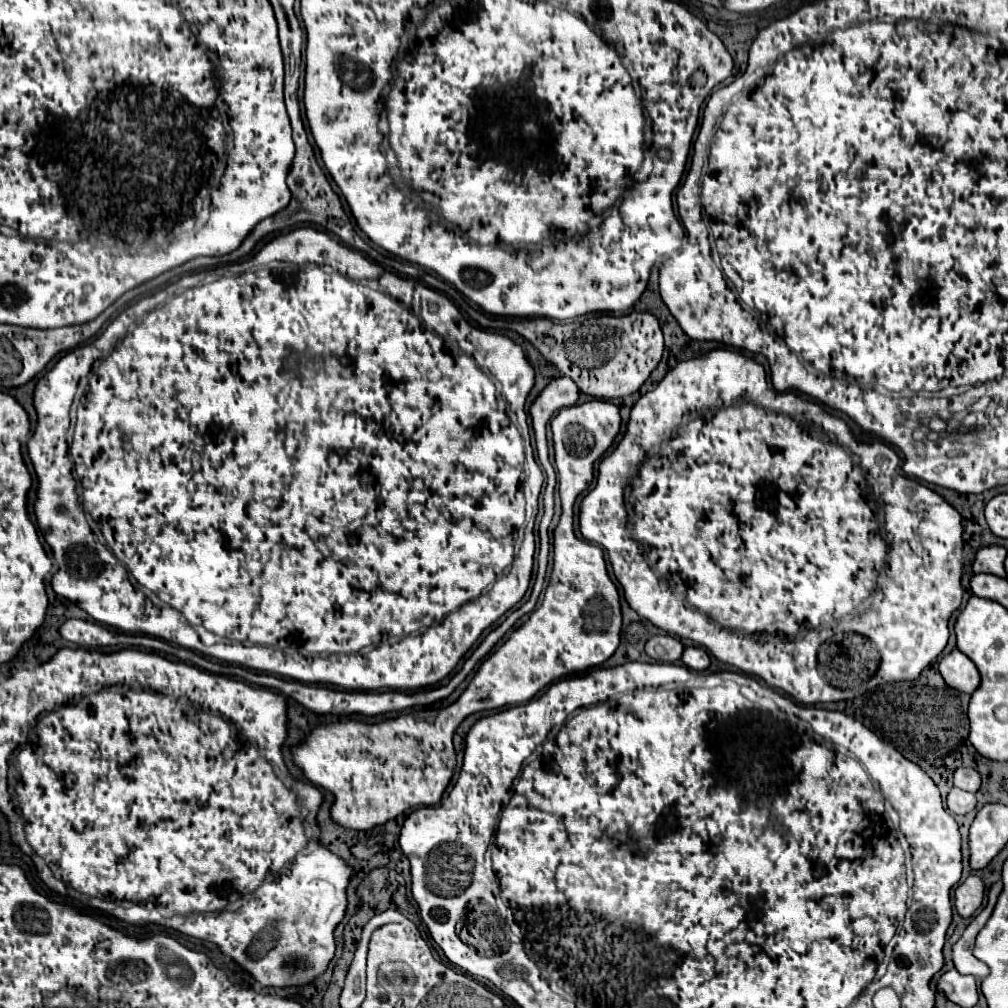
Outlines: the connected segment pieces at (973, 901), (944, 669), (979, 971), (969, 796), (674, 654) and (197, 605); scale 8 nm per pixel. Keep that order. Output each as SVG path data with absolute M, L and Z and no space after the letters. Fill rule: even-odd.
M968 876L954 892L954 906L962 918L970 918L982 904L984 882L978 876Z
M954 648L950 654L946 654L940 662L940 674L946 680L948 686L952 686L954 690L972 694L978 684L980 684L980 674L978 668L974 666L974 662L962 654L958 648Z
M994 882L988 890L988 902L984 906L984 910L968 924L968 928L964 930L964 934L960 936L960 940L954 944L952 948L952 956L954 956L954 966L960 974L970 974L974 978L986 978L990 974L988 966L984 962L980 962L978 958L974 958L972 954L972 948L974 948L974 940L978 936L978 932L984 928L986 920L990 918L992 910L994 910L994 904L996 904L996 898L998 894L1002 892L1002 882Z
M952 788L948 798L946 798L946 806L948 806L950 814L968 814L976 806L976 796L972 792L966 792L966 790L960 790L960 788Z
M668 634L652 636L646 642L646 654L656 662L676 662L676 660L680 660L682 652L684 652L682 642Z
M310 226L294 228L288 234L280 234L272 242L268 242L252 260L256 264L268 264L272 260L284 260L288 264L272 270L242 270L240 266L230 264L216 270L184 276L176 284L170 284L148 296L156 302L156 308L146 312L140 320L134 314L136 326L122 340L120 336L116 336L114 320L92 344L78 346L72 352L64 354L52 366L52 370L36 382L32 404L36 408L38 422L32 438L26 442L26 448L38 478L34 516L38 528L44 534L44 540L52 548L54 562L58 564L58 570L52 576L52 590L58 596L74 602L100 624L118 628L122 632L158 636L182 648L190 648L220 662L240 664L250 670L286 676L308 684L334 684L342 690L422 690L434 686L458 666L462 656L472 648L472 644L488 626L492 626L500 616L504 616L524 598L530 586L536 548L534 520L538 514L538 496L544 482L544 474L534 462L524 410L526 398L534 388L534 368L530 366L524 350L514 340L472 326L464 320L460 310L440 292L416 280L404 280L392 272L386 272L377 262L370 262L364 254L348 248L344 242L336 240L324 230L316 230ZM208 276L212 276L214 280L206 282ZM416 316L420 316L422 320L432 320L432 326L436 326L436 330L440 330L440 322L448 318L448 340L428 330L428 326L424 326ZM98 358L100 362L88 378L88 388L78 404L78 418L70 444L70 458L74 462L74 472L82 492L80 502L66 444L66 430L70 426L68 412L80 378L88 376L92 364ZM492 374L502 384L502 394L496 392L496 384L490 378ZM84 510L92 516L106 546L112 552L102 542L94 540L94 534L84 518ZM126 570L140 586L156 594L166 604L154 606L138 588L138 584L128 580ZM200 624L208 632L226 638L224 644L202 644L198 632L192 628Z

